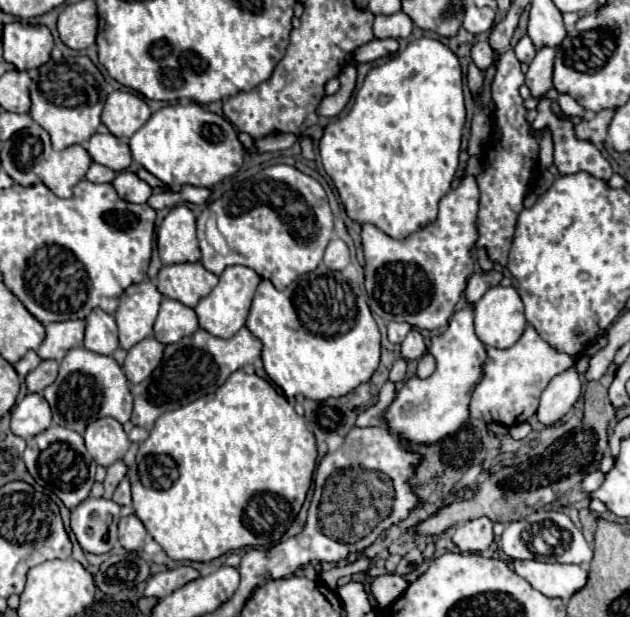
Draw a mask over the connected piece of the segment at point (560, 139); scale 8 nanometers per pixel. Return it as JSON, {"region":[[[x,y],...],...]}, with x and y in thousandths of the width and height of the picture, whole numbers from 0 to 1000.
{"region":[[[859,157],[856,167],[852,167],[852,193],[843,199],[843,209],[859,219],[862,212],[875,212],[875,222],[878,222],[878,267],[887,274],[887,284],[906,284],[906,280],[919,280],[919,277],[929,277],[948,290],[957,290],[963,293],[973,277],[970,277],[970,267],[963,264],[963,258],[954,251],[954,245],[938,232],[938,229],[925,229],[913,219],[913,203],[906,196],[894,196],[887,193],[881,183],[878,183],[878,173],[875,173],[875,160],[868,157]]]}

